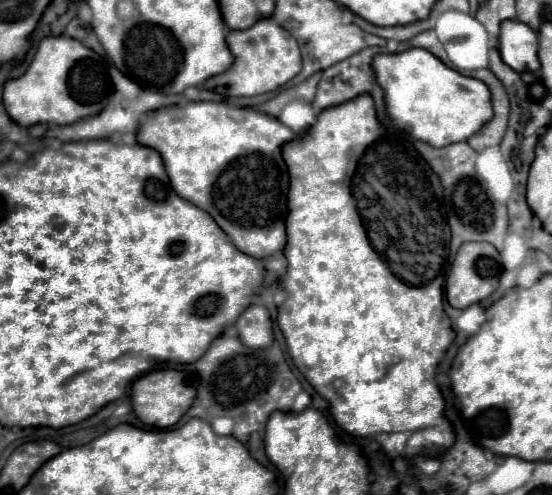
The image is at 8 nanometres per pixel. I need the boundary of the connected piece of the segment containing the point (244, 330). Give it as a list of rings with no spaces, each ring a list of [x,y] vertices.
[[[251,304],[237,320],[237,336],[243,346],[259,350],[273,344],[273,320],[263,304]]]

